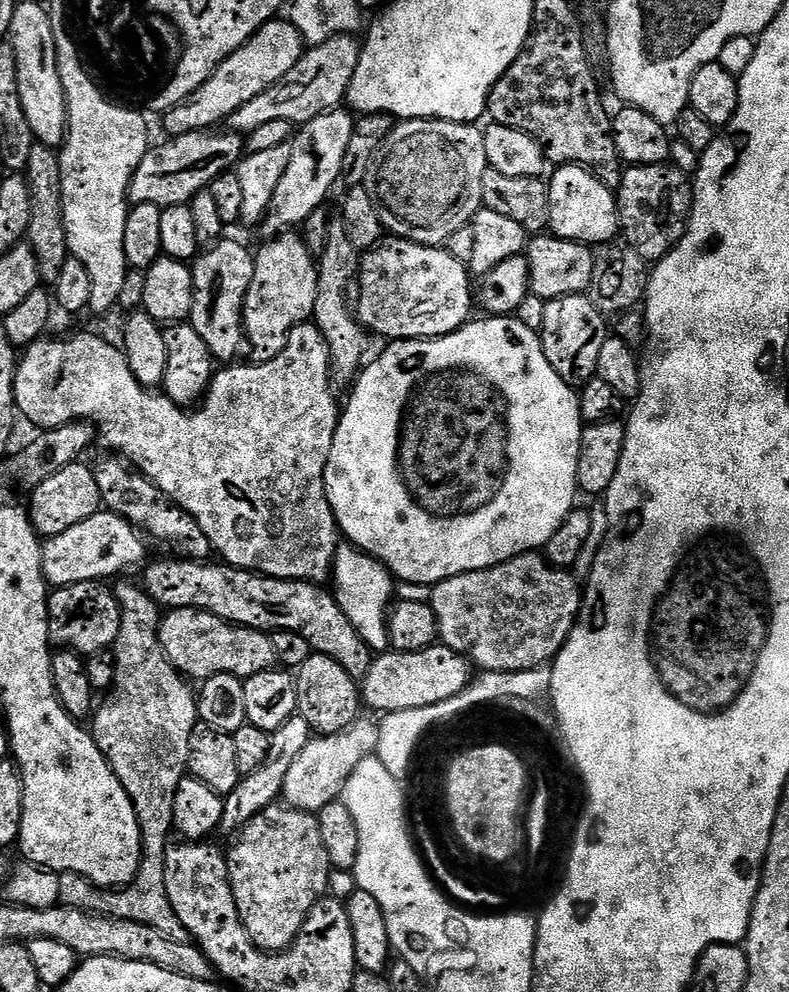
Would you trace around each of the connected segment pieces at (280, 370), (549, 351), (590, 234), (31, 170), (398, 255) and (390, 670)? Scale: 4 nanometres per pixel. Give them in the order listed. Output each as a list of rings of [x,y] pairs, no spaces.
[[[305,322],[290,330],[288,341],[282,351],[274,358],[259,362],[237,363],[235,366],[224,366],[215,373],[207,392],[204,393],[198,406],[191,411],[175,404],[169,396],[159,391],[144,388],[134,378],[128,360],[119,347],[116,348],[108,340],[100,336],[91,336],[88,332],[80,332],[77,336],[68,336],[65,340],[48,340],[41,338],[23,349],[16,365],[16,380],[13,382],[14,398],[16,399],[15,411],[20,412],[32,424],[37,424],[37,429],[47,430],[61,428],[63,424],[73,422],[91,422],[94,425],[95,435],[105,444],[109,453],[123,458],[131,467],[154,482],[167,494],[169,500],[177,508],[188,512],[198,522],[200,536],[208,539],[216,547],[216,552],[221,561],[231,564],[234,568],[245,568],[248,572],[261,572],[264,576],[273,576],[283,580],[309,580],[311,584],[323,585],[332,575],[332,560],[336,557],[336,549],[341,543],[342,536],[338,531],[336,515],[328,504],[328,495],[324,485],[326,466],[330,458],[330,446],[334,442],[336,425],[338,423],[338,404],[332,397],[330,381],[330,361],[328,359],[328,344],[315,323]]]
[[[587,295],[559,296],[544,305],[544,317],[538,329],[540,345],[546,354],[546,362],[568,384],[583,386],[596,376],[598,350],[606,338],[605,317],[596,309]]]
[[[579,164],[557,167],[548,186],[548,222],[551,235],[557,240],[599,246],[615,241],[620,232],[620,215],[616,209],[616,192],[601,182],[595,171]]]
[[[36,143],[30,150],[30,160],[23,172],[30,186],[30,226],[26,237],[38,258],[40,279],[45,285],[55,285],[62,266],[70,259],[68,235],[64,229],[64,207],[62,206],[62,170],[57,149]]]
[[[403,238],[385,239],[363,253],[358,273],[360,293],[354,296],[356,319],[369,333],[388,336],[389,341],[432,340],[435,336],[445,336],[469,323],[473,315],[474,288],[471,283],[468,285],[468,280],[470,272],[465,261],[459,256],[453,256],[447,247],[416,244],[413,240]]]
[[[439,642],[417,652],[385,650],[373,659],[364,676],[362,704],[365,709],[373,708],[377,714],[434,706],[460,695],[460,691],[470,683],[473,676],[469,661]]]

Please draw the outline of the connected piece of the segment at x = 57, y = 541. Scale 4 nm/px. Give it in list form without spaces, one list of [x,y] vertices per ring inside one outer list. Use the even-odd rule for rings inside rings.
[[[101,510],[86,522],[62,530],[62,534],[47,537],[42,544],[44,579],[53,589],[74,586],[78,582],[104,582],[107,576],[116,576],[131,564],[145,563],[144,540],[139,528],[134,527],[124,516]],[[144,560],[144,561],[143,561]]]

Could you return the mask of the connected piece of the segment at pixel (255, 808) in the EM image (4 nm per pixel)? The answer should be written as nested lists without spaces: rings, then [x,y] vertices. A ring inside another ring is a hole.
[[[300,715],[291,716],[277,732],[271,733],[272,745],[266,754],[266,760],[258,770],[254,770],[247,778],[241,779],[239,786],[229,796],[224,797],[224,813],[219,831],[239,833],[244,825],[257,816],[262,810],[273,807],[281,799],[284,791],[284,779],[290,766],[294,766],[294,758],[302,754],[302,750],[314,738],[311,726],[306,718]]]

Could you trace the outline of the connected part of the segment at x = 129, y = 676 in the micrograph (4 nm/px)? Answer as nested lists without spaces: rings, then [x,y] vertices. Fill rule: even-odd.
[[[132,584],[115,585],[116,598],[120,601],[120,633],[114,645],[116,658],[116,682],[107,693],[104,705],[95,709],[90,720],[90,731],[98,750],[106,758],[106,762],[114,770],[118,782],[126,790],[132,800],[136,817],[140,823],[140,842],[142,845],[142,872],[137,875],[131,886],[119,890],[94,890],[94,886],[86,879],[69,879],[68,896],[71,907],[81,908],[83,912],[95,912],[97,916],[108,916],[112,920],[133,920],[146,926],[154,926],[154,930],[162,930],[174,942],[189,942],[186,926],[178,922],[178,914],[170,906],[170,898],[166,894],[166,878],[162,872],[164,851],[168,849],[174,825],[174,794],[178,790],[178,782],[182,782],[188,767],[190,754],[190,734],[198,723],[198,696],[193,685],[166,658],[160,645],[160,621],[162,609],[155,600],[148,597],[143,587]]]

